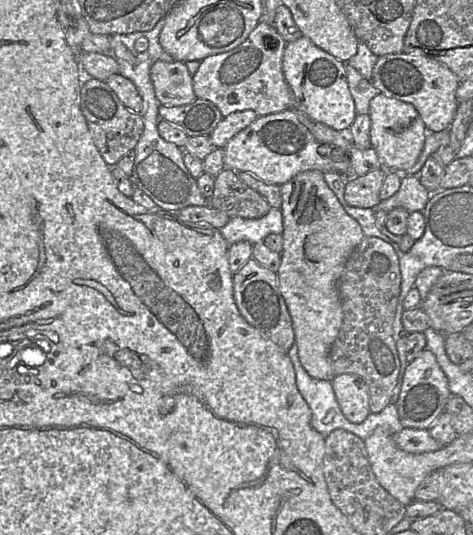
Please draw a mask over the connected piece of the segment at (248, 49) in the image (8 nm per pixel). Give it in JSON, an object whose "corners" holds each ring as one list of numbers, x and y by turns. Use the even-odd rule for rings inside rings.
{"corners":[[260,21,238,47,201,61,192,76,196,98,212,102,223,117,244,110,265,116,293,108,294,96,285,81,282,67,286,44,274,25]]}

